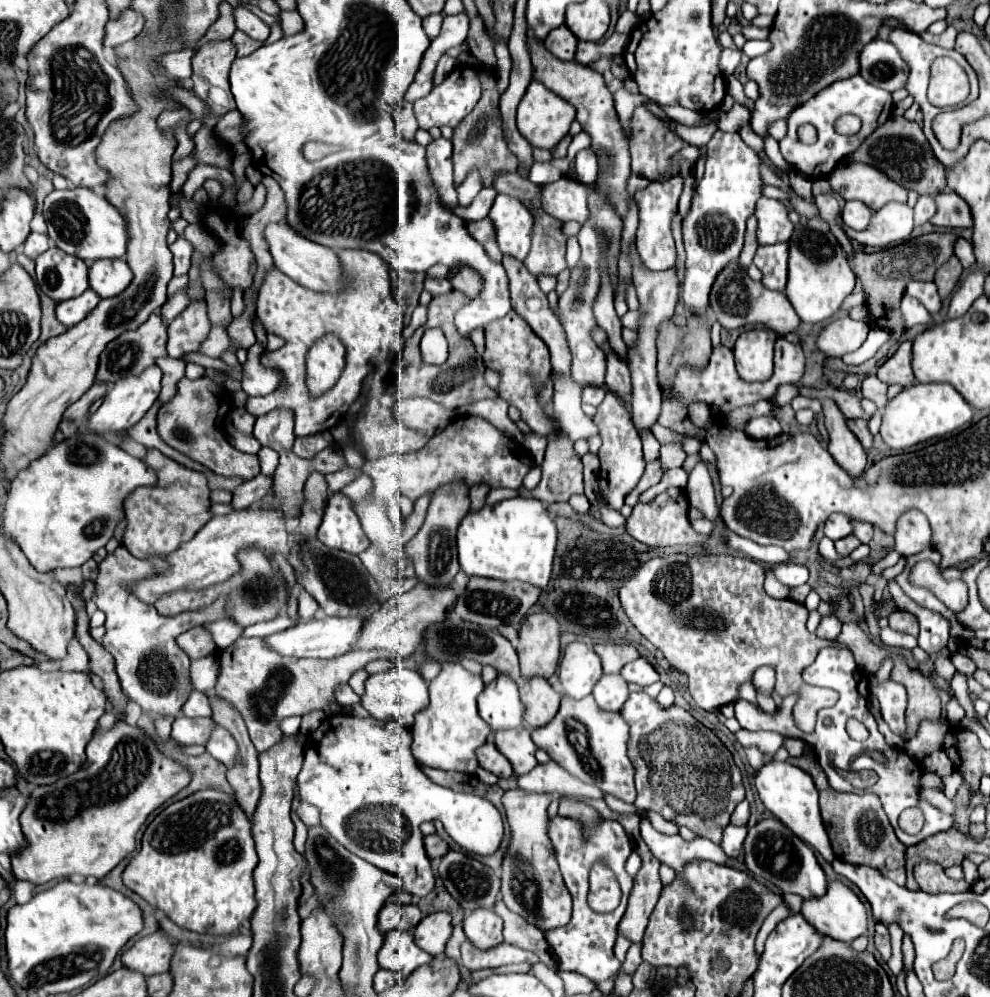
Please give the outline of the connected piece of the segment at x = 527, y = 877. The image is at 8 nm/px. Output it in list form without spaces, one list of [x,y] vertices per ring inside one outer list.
[[[524,789],[506,791],[502,797],[506,817],[512,829],[510,851],[502,863],[502,901],[506,907],[540,931],[564,927],[572,915],[572,897],[562,881],[554,847],[548,839],[550,793],[526,793]]]

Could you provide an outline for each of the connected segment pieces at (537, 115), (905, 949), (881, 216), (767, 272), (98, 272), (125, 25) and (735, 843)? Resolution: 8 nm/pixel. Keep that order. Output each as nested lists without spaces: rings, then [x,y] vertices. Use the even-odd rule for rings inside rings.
[[[532,81],[518,105],[516,123],[518,123],[518,131],[528,139],[530,145],[552,149],[570,131],[570,123],[574,121],[574,117],[576,117],[576,109],[568,101],[558,97],[554,91],[544,87],[540,81]]]
[[[905,934],[902,941],[903,964],[912,969],[914,961],[914,945],[909,935]]]
[[[888,203],[872,215],[870,225],[864,231],[857,232],[845,226],[842,217],[836,217],[836,223],[850,239],[870,245],[870,247],[888,247],[890,243],[900,243],[910,239],[914,229],[912,209],[906,203]]]
[[[788,243],[760,245],[754,257],[754,265],[764,273],[762,283],[768,289],[784,291],[786,287],[786,265],[788,265]]]
[[[100,259],[92,263],[88,277],[90,289],[104,299],[122,293],[132,281],[132,271],[124,259]]]
[[[126,9],[118,19],[110,19],[106,23],[104,47],[114,49],[118,45],[124,45],[126,41],[132,41],[142,31],[142,25],[144,25],[142,15],[134,13],[132,9]]]
[[[728,825],[722,833],[722,843],[720,847],[724,849],[724,853],[730,857],[730,859],[736,859],[742,851],[742,841],[746,839],[746,827],[734,827],[734,825]]]

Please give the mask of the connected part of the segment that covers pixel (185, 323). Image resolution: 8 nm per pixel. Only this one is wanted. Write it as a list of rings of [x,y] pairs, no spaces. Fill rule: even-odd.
[[[196,299],[168,325],[168,357],[180,359],[200,347],[210,331],[208,305],[204,299]]]

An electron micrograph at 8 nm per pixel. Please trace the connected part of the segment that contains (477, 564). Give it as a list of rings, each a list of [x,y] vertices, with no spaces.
[[[532,497],[506,499],[492,509],[468,513],[458,527],[458,559],[466,575],[498,581],[524,581],[544,589],[550,581],[556,551],[556,525],[542,501]]]

